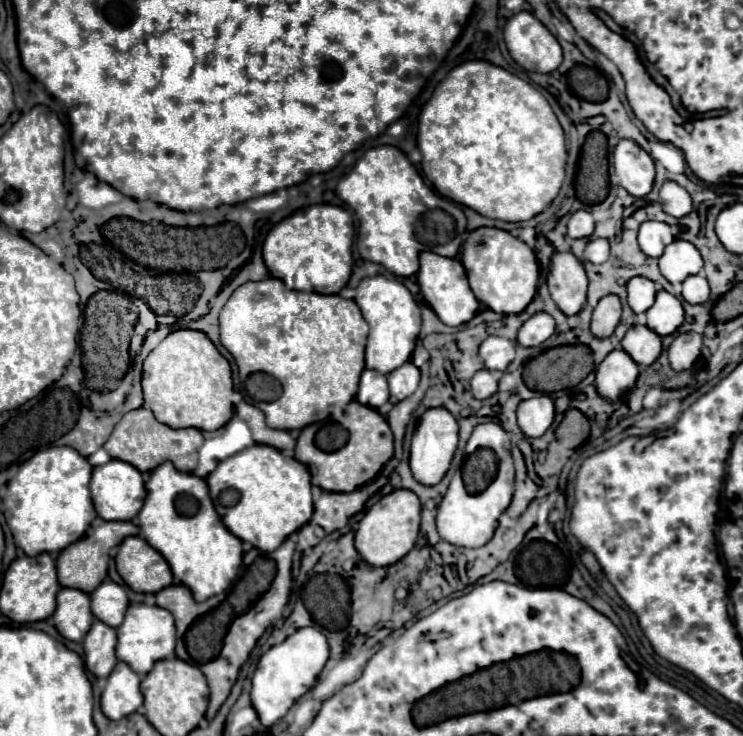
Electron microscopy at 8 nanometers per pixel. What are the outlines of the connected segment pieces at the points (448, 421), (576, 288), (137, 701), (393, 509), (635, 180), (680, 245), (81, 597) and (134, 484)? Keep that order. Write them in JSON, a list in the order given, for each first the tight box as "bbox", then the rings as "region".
[{"bbox":[409,408,459,486],"region":[[[431,408],[423,412],[421,422],[411,440],[411,460],[409,460],[411,472],[417,482],[425,486],[435,486],[441,482],[441,478],[449,470],[449,464],[457,448],[457,432],[459,432],[459,424],[447,408]]]},{"bbox":[547,252,587,314],"region":[[[553,252],[547,286],[551,298],[563,314],[577,314],[587,296],[587,274],[583,264],[571,252]]]},{"bbox":[101,662,143,720],"region":[[[117,662],[107,678],[107,686],[101,694],[103,714],[111,720],[125,718],[133,714],[143,704],[143,694],[139,690],[141,678],[125,662]]]},{"bbox":[355,488,421,566],"region":[[[401,488],[383,496],[377,504],[373,504],[367,510],[355,532],[355,548],[359,550],[361,558],[371,566],[389,566],[401,560],[417,540],[419,520],[421,520],[419,512],[421,512],[421,500],[411,490]]]},{"bbox":[610,140,655,198],"region":[[[619,140],[613,150],[614,170],[610,176],[612,186],[621,186],[629,194],[643,198],[653,188],[655,166],[653,158],[633,140]]]},{"bbox":[659,238,703,284],"region":[[[677,238],[665,248],[663,256],[659,258],[659,268],[671,284],[679,284],[687,276],[699,274],[703,270],[703,258],[691,242]]]},{"bbox":[53,588,93,642],"region":[[[61,588],[57,594],[57,610],[53,622],[57,632],[73,642],[81,642],[93,624],[93,614],[89,608],[89,594],[81,590]]]},{"bbox":[91,460,147,520],"region":[[[111,460],[103,466],[93,468],[93,478],[91,478],[91,498],[95,504],[97,514],[103,520],[133,520],[139,510],[143,508],[147,490],[141,478],[141,472],[131,466],[129,462],[123,460]]]}]

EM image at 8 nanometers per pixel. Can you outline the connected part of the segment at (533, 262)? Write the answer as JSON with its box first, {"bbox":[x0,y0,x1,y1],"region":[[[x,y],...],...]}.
{"bbox":[461,228,539,314],"region":[[[499,228],[473,230],[463,246],[461,262],[467,270],[467,278],[477,300],[495,312],[519,314],[527,308],[527,304],[533,300],[537,292],[539,264],[533,250],[505,230]]]}

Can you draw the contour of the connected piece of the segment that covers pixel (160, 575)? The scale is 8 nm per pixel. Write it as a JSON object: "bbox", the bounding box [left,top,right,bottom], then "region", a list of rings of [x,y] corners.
{"bbox":[115,536,173,594],"region":[[[141,536],[125,538],[115,556],[117,572],[129,588],[143,594],[155,594],[173,584],[167,560]]]}

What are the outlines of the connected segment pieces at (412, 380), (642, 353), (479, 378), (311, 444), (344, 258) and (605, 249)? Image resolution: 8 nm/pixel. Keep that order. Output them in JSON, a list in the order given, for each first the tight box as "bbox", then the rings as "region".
[{"bbox":[387,362,419,402],"region":[[[405,362],[391,374],[387,374],[389,390],[391,390],[391,402],[401,402],[403,398],[411,396],[417,390],[419,384],[419,368],[413,366],[411,362]]]},{"bbox":[621,324,661,366],"region":[[[635,324],[627,330],[621,346],[637,364],[649,366],[661,354],[661,336],[645,324]]]},{"bbox":[471,370,497,400],"region":[[[479,370],[471,378],[471,392],[477,400],[485,400],[497,392],[497,374],[489,370]]]},{"bbox":[295,400,393,492],"region":[[[351,400],[345,408],[345,416],[347,416],[345,430],[349,432],[349,440],[347,440],[348,435],[345,434],[333,434],[333,442],[331,438],[321,438],[321,440],[317,438],[319,428],[326,424],[324,421],[305,426],[297,438],[295,458],[309,468],[311,482],[329,492],[357,490],[359,486],[369,482],[383,468],[383,464],[393,456],[393,432],[387,420],[377,410],[371,410],[369,406],[359,406],[359,402]]]},{"bbox":[263,204,355,294],"region":[[[331,204],[303,206],[271,228],[271,232],[267,234],[267,238],[263,242],[263,260],[265,260],[269,274],[273,278],[281,278],[283,284],[293,288],[293,290],[319,292],[319,294],[339,294],[339,290],[349,282],[349,276],[351,276],[353,236],[355,236],[353,216],[347,210],[343,210],[339,206],[331,206]]]},{"bbox":[585,238,609,264],"region":[[[605,238],[589,240],[589,244],[585,248],[585,258],[593,264],[603,264],[609,258],[609,242]]]}]

